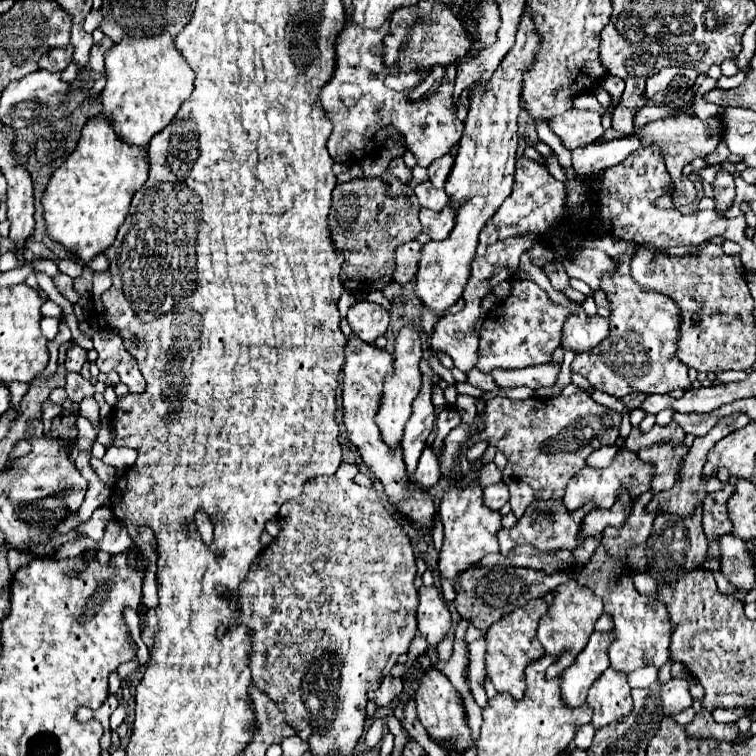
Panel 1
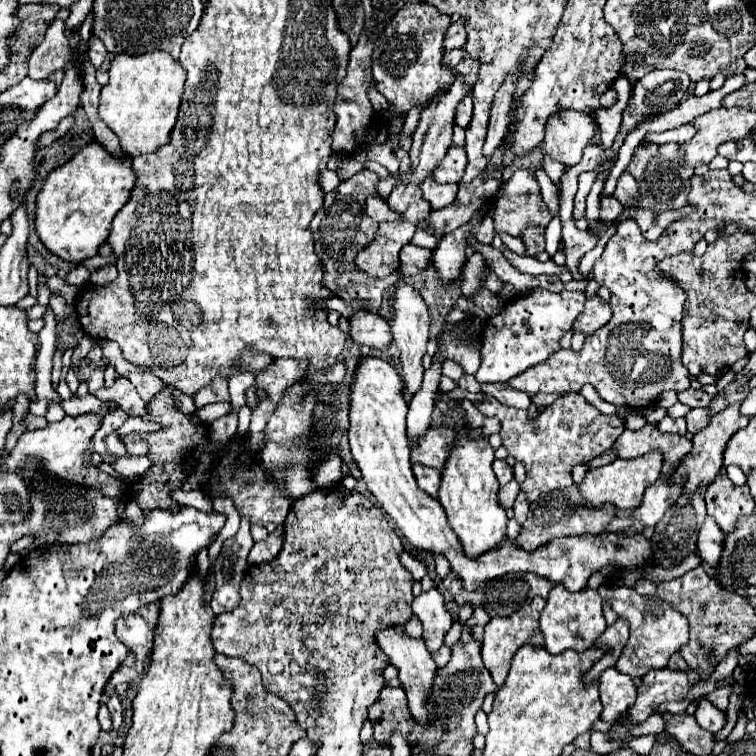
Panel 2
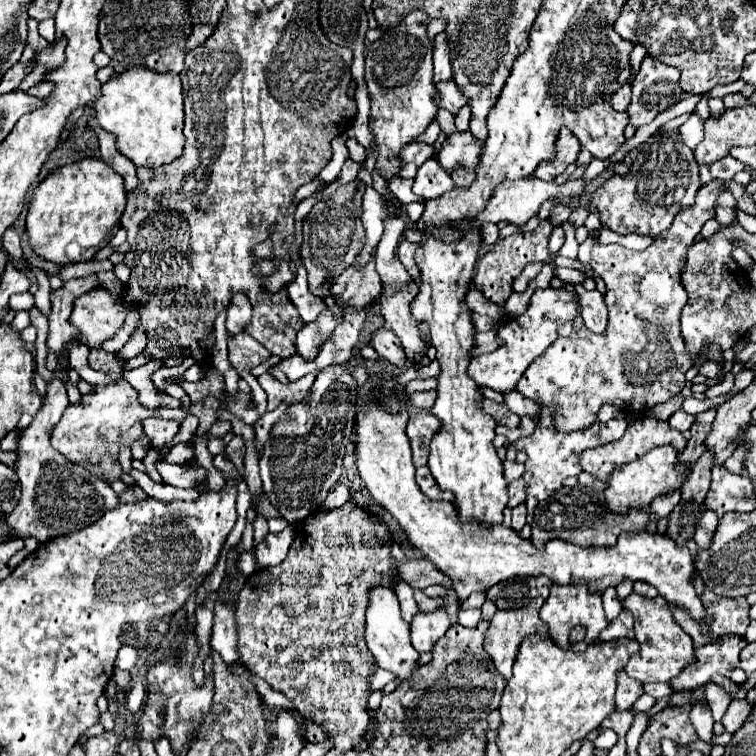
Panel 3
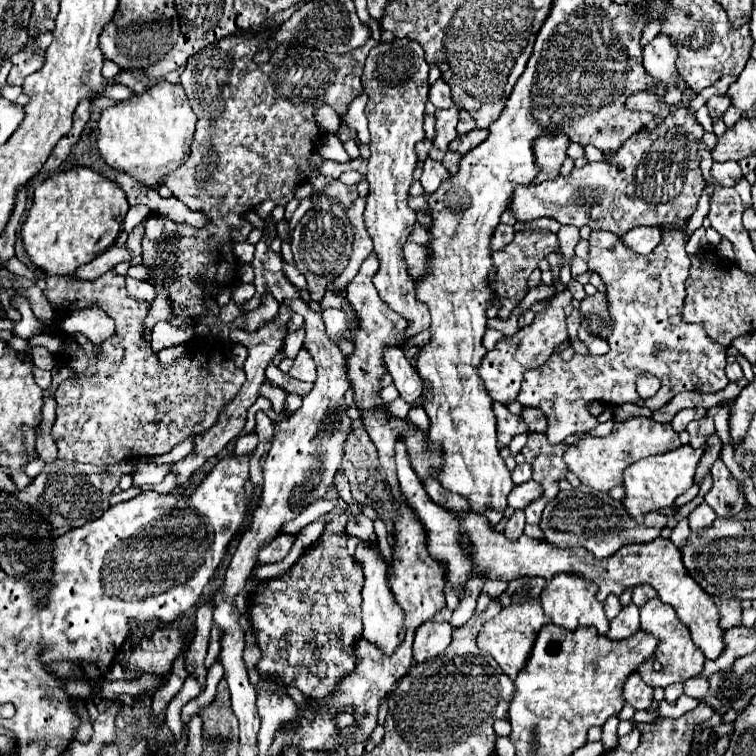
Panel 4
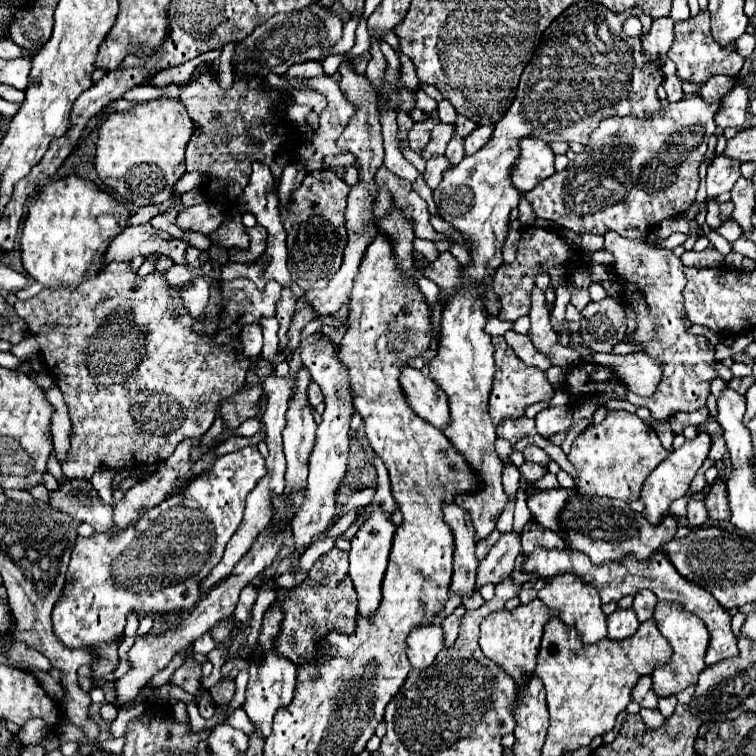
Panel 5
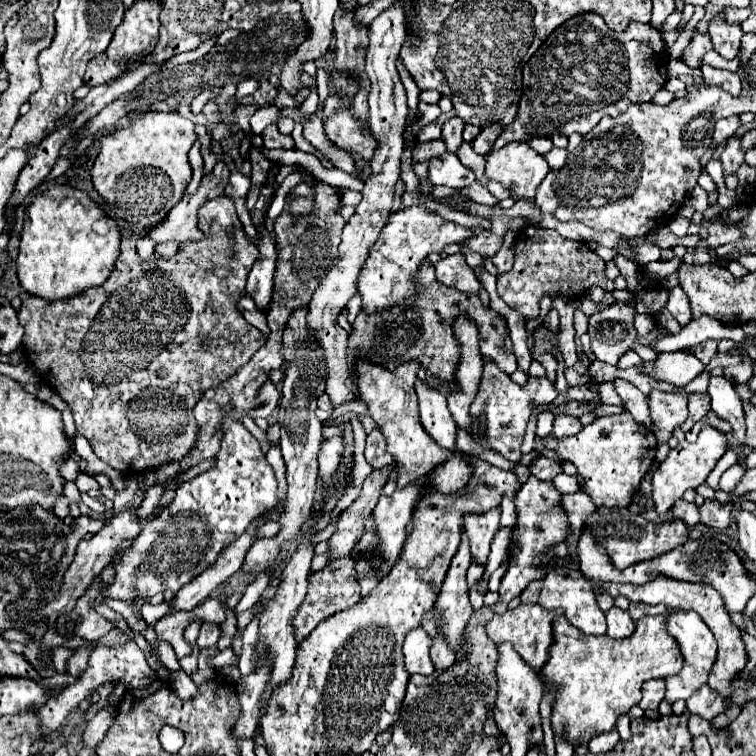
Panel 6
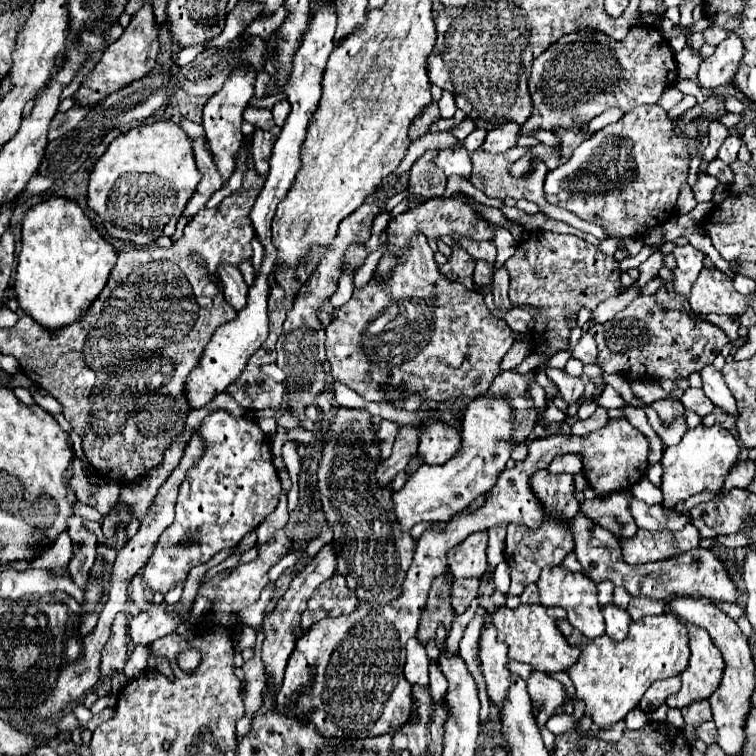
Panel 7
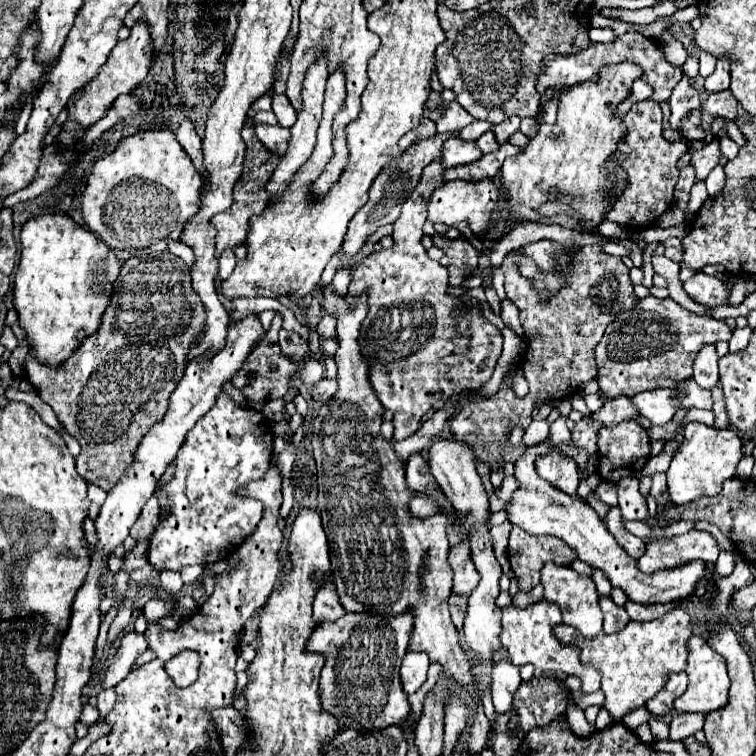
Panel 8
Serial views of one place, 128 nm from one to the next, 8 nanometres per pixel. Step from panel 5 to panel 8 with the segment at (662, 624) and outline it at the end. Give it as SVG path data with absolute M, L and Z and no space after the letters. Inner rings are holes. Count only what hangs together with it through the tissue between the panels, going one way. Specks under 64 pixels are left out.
M692 636L688 640L688 650L690 650L688 668L686 668L688 688L680 698L674 700L674 710L676 712L702 712L702 714L708 714L714 708L722 708L726 704L728 686L730 686L730 680L728 680L728 674L726 674L726 662L700 636Z

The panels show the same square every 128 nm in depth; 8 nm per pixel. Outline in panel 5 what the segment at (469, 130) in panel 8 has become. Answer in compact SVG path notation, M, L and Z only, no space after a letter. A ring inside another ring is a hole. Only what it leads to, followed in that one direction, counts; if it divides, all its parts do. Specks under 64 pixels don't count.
M440 100L438 102L438 118L442 120L442 122L454 122L456 120L456 110L454 110L454 106L448 102L448 100ZM454 132L454 138L448 142L448 148L446 148L446 160L448 160L450 164L458 164L462 158L464 158L462 138Z

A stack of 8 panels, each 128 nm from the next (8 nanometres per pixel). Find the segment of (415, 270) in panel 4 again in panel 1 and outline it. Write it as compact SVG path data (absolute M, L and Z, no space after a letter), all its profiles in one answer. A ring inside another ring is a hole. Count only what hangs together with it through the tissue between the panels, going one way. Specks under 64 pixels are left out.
M414 240L414 242L406 242L406 244L400 244L394 252L394 258L396 258L396 270L392 274L392 280L398 282L398 284L408 284L412 278L414 278L414 270L416 270L416 264L418 264L418 250L422 246Z

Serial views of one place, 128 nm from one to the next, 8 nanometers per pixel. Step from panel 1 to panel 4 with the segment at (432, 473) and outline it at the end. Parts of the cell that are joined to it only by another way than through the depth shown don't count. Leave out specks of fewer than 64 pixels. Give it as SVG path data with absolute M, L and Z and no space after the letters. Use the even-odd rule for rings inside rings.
M430 476L424 478L422 484L424 484L424 490L428 492L428 496L430 496L436 504L442 504L442 506L446 506L446 508L450 508L450 510L456 510L456 512L470 510L470 508L468 508L468 502L466 502L464 496L454 494L454 492L450 492L450 490L442 488L442 486L436 482L434 476L432 476L432 478L430 478Z

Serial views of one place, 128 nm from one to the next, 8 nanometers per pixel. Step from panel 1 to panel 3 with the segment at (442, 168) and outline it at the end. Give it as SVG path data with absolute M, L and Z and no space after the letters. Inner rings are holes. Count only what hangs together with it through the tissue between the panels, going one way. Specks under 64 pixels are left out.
M454 132L442 144L438 162L448 174L452 174L456 166L462 166L466 172L476 172L480 162L480 150L480 142L470 132Z

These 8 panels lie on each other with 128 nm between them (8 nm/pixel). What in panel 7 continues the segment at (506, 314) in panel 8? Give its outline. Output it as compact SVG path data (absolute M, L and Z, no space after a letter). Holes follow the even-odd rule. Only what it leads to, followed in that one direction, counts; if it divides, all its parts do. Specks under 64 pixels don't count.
M506 266L494 268L494 282L492 282L492 286L494 286L492 296L494 296L496 306L510 308L510 300L508 300L508 270L506 270Z

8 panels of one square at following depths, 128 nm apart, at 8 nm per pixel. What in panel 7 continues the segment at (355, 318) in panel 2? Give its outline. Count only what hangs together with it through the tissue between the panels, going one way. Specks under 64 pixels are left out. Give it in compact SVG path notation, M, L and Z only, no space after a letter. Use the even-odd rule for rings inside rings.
M426 416L418 426L418 454L426 464L444 464L458 452L460 434L440 418Z

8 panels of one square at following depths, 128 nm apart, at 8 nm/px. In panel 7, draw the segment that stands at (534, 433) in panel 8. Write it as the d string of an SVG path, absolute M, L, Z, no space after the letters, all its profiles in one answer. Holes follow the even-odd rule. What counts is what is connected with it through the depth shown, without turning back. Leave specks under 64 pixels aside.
M550 400L550 402L548 402L548 408L546 410L544 420L542 420L542 422L539 422L539 424L543 427L546 427L552 422L560 422L564 420L565 417L565 413L554 406L554 402Z

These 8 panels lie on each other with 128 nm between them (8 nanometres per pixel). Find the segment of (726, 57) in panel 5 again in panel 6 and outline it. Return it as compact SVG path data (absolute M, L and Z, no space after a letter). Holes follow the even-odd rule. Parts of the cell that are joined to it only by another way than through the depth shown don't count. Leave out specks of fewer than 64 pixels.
M694 30L692 40L690 40L690 44L686 46L686 50L682 52L680 60L682 60L686 66L690 66L690 68L702 68L702 64L704 64L702 58L704 58L704 54L706 54L708 50L712 50L712 42L710 42L708 34L700 34L698 30Z

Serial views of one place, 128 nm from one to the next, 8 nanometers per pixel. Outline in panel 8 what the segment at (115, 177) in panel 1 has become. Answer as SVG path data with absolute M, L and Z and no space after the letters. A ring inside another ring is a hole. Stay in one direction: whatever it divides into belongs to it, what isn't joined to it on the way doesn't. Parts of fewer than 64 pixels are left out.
M48 212L28 218L20 234L22 254L14 276L14 308L28 334L36 358L60 366L74 346L98 328L102 310L110 304L114 278L120 274L116 254L92 232L76 224L66 212Z

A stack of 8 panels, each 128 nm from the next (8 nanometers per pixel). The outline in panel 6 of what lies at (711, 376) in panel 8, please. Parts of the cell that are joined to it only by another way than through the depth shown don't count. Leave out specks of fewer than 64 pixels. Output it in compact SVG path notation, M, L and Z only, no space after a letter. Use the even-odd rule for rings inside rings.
M724 376L710 378L708 394L712 398L712 410L718 418L732 424L732 438L738 446L744 444L746 438L746 424L744 424L744 402L734 390L734 384L728 382Z

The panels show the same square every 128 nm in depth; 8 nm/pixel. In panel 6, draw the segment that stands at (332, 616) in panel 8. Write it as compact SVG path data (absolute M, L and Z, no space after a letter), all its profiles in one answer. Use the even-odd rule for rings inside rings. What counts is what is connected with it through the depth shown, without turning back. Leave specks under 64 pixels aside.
M342 556L342 558L334 558L330 560L320 572L310 574L308 580L308 594L304 598L304 602L298 608L298 614L292 620L294 626L294 638L296 644L300 644L322 620L330 618L332 614L350 608L352 604L356 604L360 600L360 590L358 590L358 582L354 578L354 560L350 556Z

